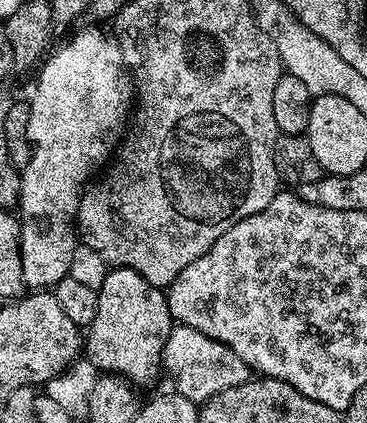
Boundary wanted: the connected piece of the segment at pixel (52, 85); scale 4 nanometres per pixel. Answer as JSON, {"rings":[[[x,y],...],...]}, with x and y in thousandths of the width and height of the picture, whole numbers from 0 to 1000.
{"rings":[[[262,61],[213,73],[166,118],[150,118],[117,139],[104,165],[109,187],[98,194],[98,215],[82,229],[76,326],[87,333],[87,376],[60,395],[49,480],[65,674],[76,681],[147,681],[172,657],[188,655],[270,686],[300,629],[237,577],[218,577],[207,591],[207,504],[218,489],[218,461],[253,418],[251,400],[270,383],[297,381],[351,296],[365,260],[365,187],[341,158],[313,87]]]}

